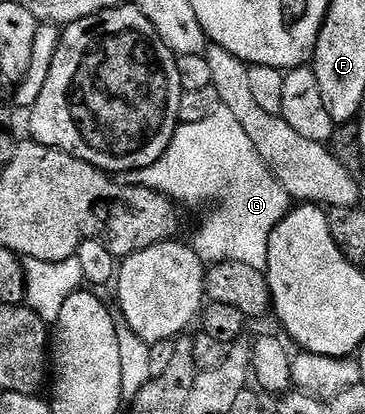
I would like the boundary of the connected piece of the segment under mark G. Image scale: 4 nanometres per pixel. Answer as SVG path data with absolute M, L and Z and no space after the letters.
M220 104L213 115L187 123L182 122L175 129L174 137L165 155L146 169L136 170L133 181L147 189L166 194L172 201L184 205L221 203L205 219L199 233L193 240L193 248L205 263L239 260L260 270L266 270L269 243L277 223L293 208L293 198L287 188L280 183L274 173L260 158L253 139L249 138L245 127L237 119L236 113L228 105Z

